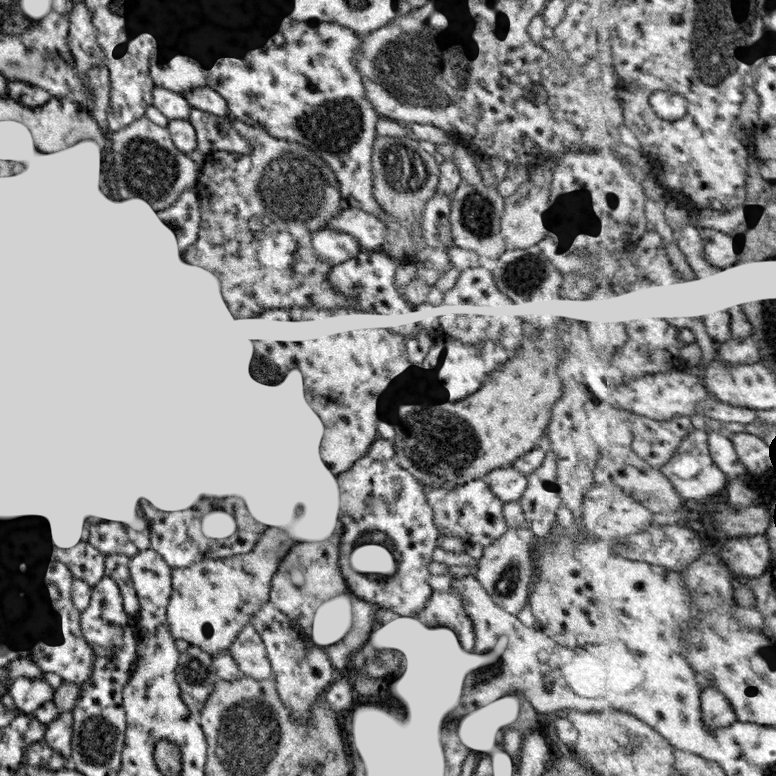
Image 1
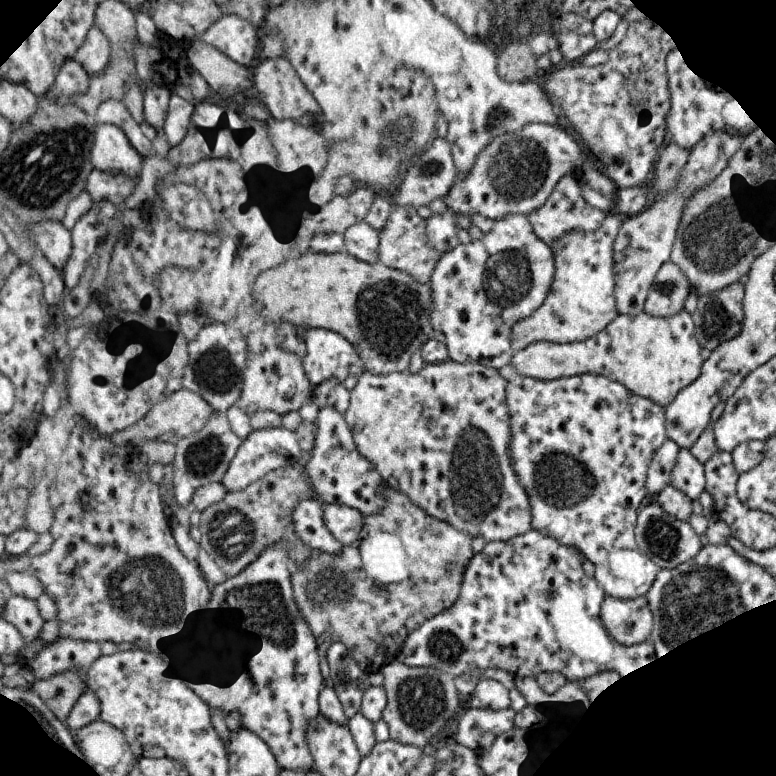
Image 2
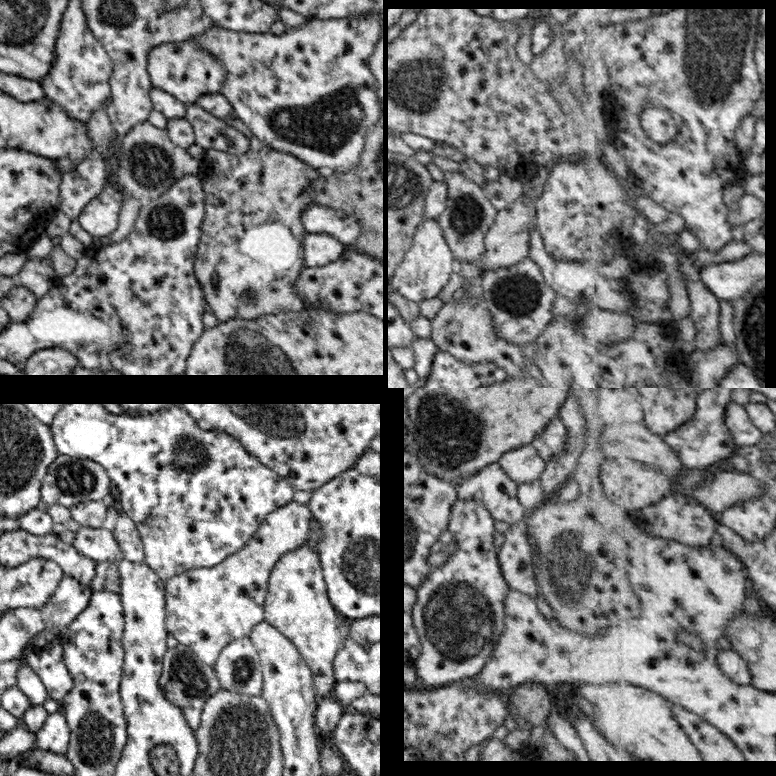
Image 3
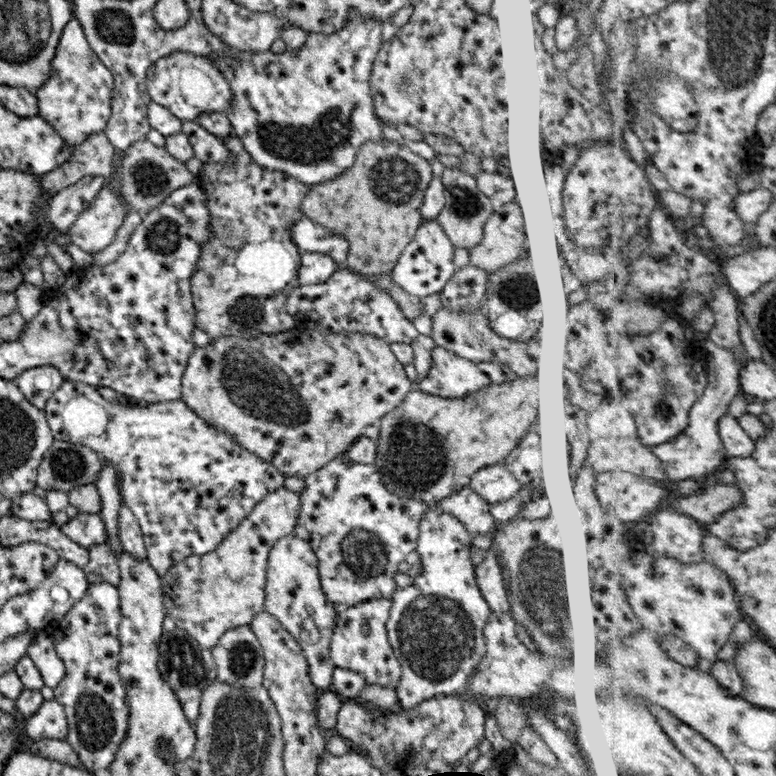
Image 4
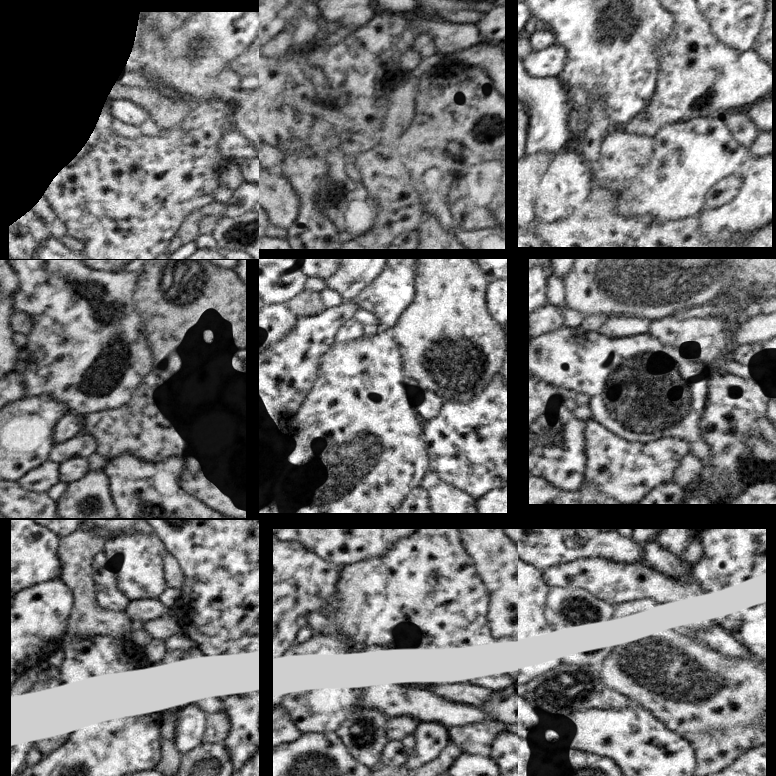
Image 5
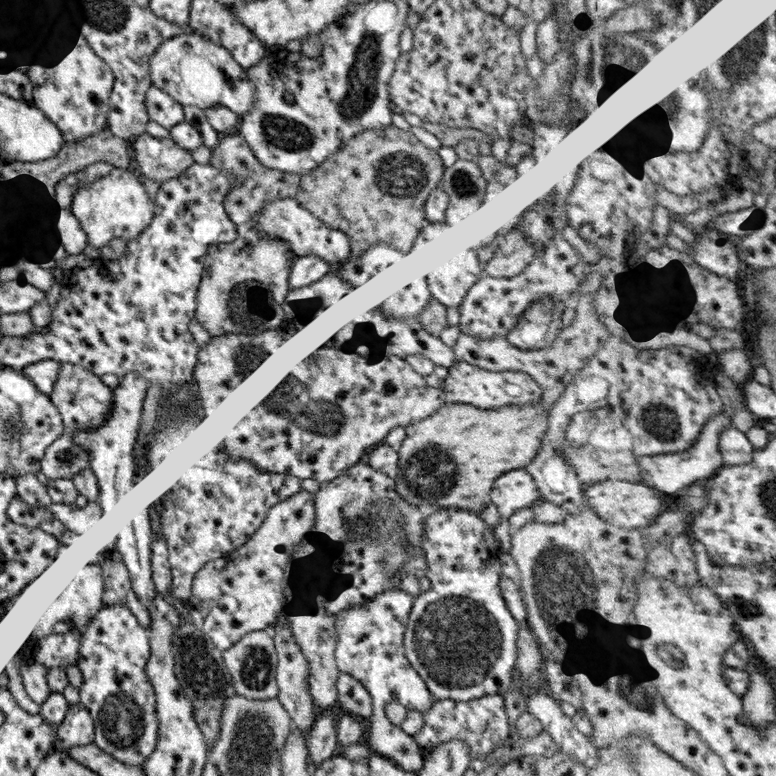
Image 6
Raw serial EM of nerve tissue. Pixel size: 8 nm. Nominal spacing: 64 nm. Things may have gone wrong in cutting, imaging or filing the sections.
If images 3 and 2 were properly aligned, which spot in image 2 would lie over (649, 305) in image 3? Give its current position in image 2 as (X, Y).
(126, 269)

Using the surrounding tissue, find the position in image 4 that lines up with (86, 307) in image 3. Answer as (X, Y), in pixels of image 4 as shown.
(77, 324)

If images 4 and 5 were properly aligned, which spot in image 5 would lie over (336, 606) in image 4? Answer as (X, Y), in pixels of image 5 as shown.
(583, 477)

